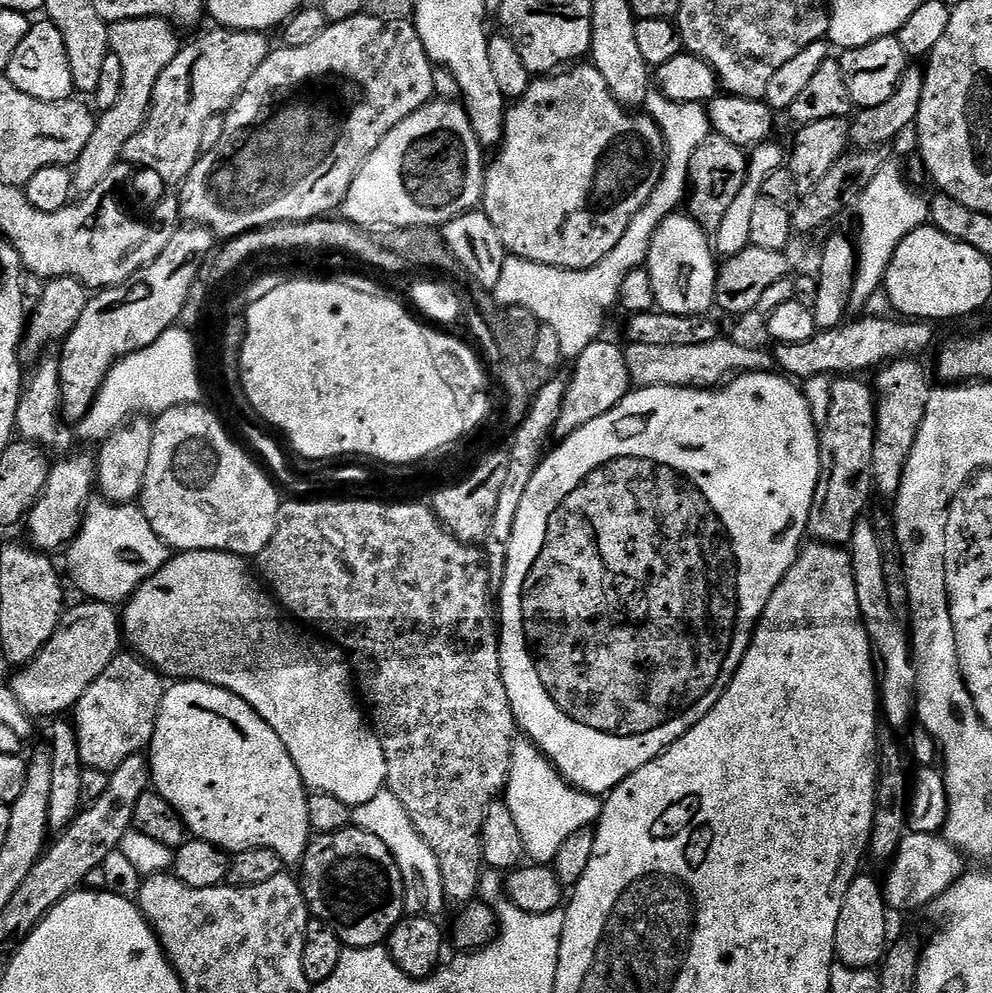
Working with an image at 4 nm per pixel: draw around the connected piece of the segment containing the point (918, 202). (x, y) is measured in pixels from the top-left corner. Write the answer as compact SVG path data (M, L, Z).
M886 162L874 174L874 182L866 186L860 196L860 240L858 239L858 259L856 261L856 281L852 287L853 309L860 308L875 292L881 291L884 275L894 258L894 250L914 230L925 227L929 223L927 199L923 200L910 185L904 181L900 168L892 162Z

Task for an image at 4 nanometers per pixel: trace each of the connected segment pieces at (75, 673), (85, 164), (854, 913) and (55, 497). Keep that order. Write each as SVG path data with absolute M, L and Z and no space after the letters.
M83 602L77 608L69 607L65 611L59 630L50 638L50 642L29 664L23 665L20 672L13 680L10 687L14 698L28 711L29 716L39 718L56 718L67 710L75 709L76 703L82 698L85 690L91 686L98 677L110 666L110 662L121 651L122 644L122 620L117 609L111 604L98 604L95 602Z
M147 16L133 20L118 20L109 27L108 47L111 55L122 62L122 94L110 110L100 112L96 129L86 144L86 150L74 165L74 188L77 193L87 194L105 183L116 163L121 163L124 147L134 134L142 130L152 110L152 95L162 72L180 52L182 39L176 33L177 25L163 16Z
M858 874L846 890L846 902L838 918L836 931L836 960L851 968L876 968L890 947L888 916L890 909L884 900L884 889L879 879Z
M80 452L77 456L68 456L51 465L48 482L38 502L26 517L31 547L45 553L67 549L84 525L84 514L94 496L96 483L96 461L90 455Z

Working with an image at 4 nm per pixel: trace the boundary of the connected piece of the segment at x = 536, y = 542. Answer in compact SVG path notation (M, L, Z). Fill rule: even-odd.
M768 370L746 372L729 381L719 390L705 390L702 388L636 388L629 391L621 400L619 406L602 414L602 418L594 418L594 422L586 422L586 426L579 428L574 434L563 437L556 449L545 455L538 466L534 478L530 478L530 486L526 486L526 494L522 494L522 506L518 506L518 518L514 518L514 530L508 547L508 561L504 571L504 583L498 588L498 631L500 633L500 661L502 662L502 678L506 682L506 694L510 698L510 706L514 710L517 729L524 732L529 741L535 744L547 756L548 761L560 771L561 776L581 792L588 792L592 796L603 797L618 787L630 774L642 770L646 762L658 758L678 738L685 736L689 730L699 722L722 698L728 688L728 683L734 678L742 658L746 654L748 644L756 625L760 622L760 615L770 602L774 590L786 578L790 566L796 561L806 540L810 506L814 502L814 490L820 477L820 434L818 422L810 414L810 406L804 397L804 389L799 383L793 382L783 374L775 374Z

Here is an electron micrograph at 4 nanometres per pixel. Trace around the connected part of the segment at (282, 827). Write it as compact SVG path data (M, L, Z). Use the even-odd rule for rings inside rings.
M182 680L165 687L158 722L150 745L150 780L197 840L205 840L229 854L251 848L274 850L285 866L303 861L313 835L308 817L309 789L282 746L282 738L242 698L201 680Z

